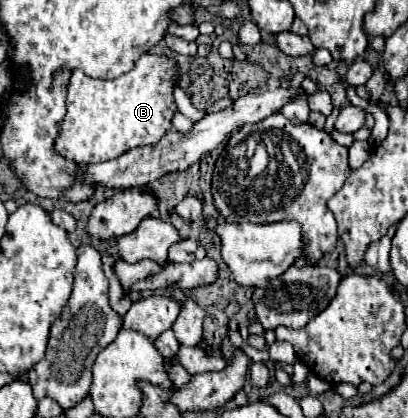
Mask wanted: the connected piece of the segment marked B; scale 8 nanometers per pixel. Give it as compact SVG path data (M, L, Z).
M142 54L130 72L114 80L96 80L86 76L82 70L74 70L68 82L68 112L62 120L62 132L56 138L56 152L78 164L98 164L104 160L118 158L132 148L152 146L160 142L160 138L168 132L172 116L176 112L176 104L172 98L172 82L176 82L176 66L168 58L152 54Z

